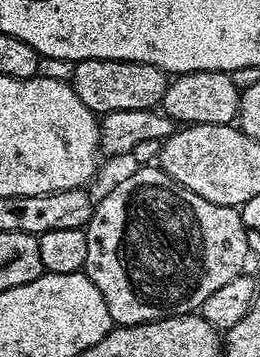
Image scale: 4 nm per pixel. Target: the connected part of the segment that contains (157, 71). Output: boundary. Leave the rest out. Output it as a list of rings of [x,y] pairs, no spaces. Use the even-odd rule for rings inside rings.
[[[86,58],[75,63],[75,71],[69,81],[77,96],[81,96],[81,104],[96,116],[102,116],[109,112],[156,109],[167,91],[169,76],[161,68],[144,62]]]

